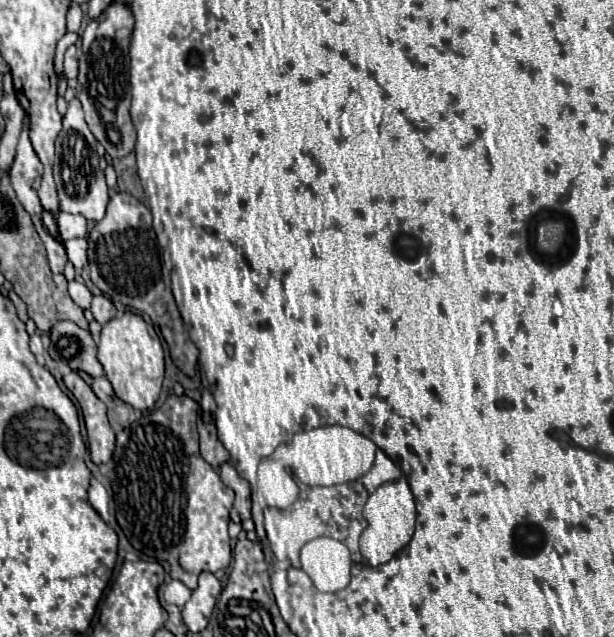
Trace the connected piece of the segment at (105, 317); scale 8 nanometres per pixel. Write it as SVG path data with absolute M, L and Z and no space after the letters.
M98 295L92 299L92 307L90 307L94 319L100 323L100 325L106 325L112 317L116 317L116 307L112 305L112 301L104 295Z

